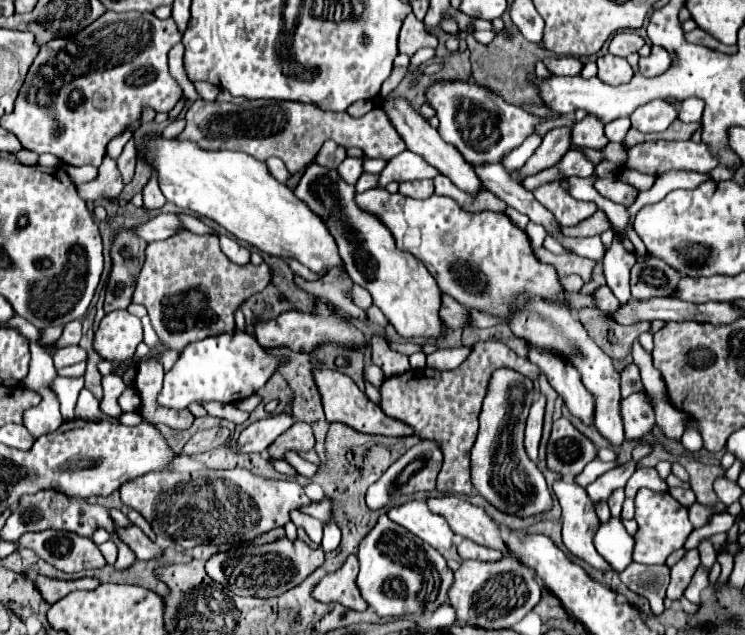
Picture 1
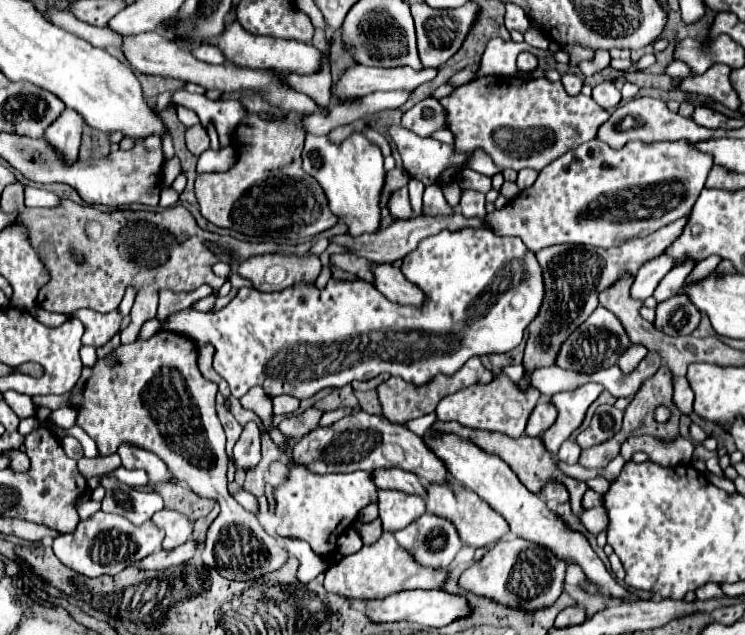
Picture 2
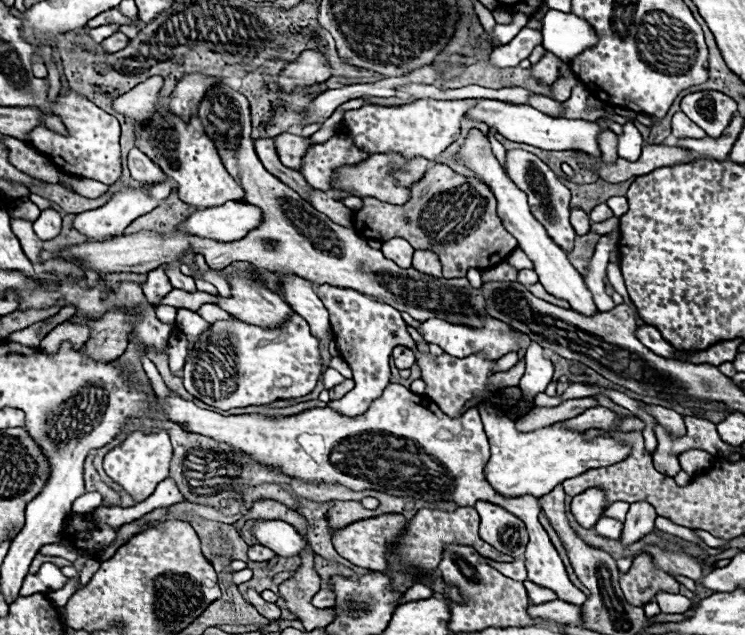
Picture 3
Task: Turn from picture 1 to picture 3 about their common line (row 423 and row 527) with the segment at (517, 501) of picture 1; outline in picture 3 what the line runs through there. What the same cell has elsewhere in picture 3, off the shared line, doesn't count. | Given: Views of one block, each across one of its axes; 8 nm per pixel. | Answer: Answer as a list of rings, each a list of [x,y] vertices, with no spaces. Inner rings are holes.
[[[484,500],[476,502],[474,508],[480,514],[480,538],[492,544],[498,552],[520,558],[528,544],[524,522],[510,512],[504,512],[504,508]]]

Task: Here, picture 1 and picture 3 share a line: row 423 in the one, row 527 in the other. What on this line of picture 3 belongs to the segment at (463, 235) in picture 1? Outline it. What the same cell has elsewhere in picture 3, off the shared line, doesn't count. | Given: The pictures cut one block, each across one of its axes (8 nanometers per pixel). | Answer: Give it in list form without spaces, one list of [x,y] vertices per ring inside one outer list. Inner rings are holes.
[[[602,516],[602,518],[596,522],[594,530],[596,530],[600,536],[608,538],[608,540],[618,540],[620,534],[622,534],[622,524],[620,524],[618,520],[614,520],[614,518]]]

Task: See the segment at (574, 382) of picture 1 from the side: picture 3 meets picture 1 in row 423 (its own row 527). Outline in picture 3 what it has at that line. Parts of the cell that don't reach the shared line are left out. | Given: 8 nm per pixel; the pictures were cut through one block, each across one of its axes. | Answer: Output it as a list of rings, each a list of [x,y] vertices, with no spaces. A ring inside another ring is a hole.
[[[590,488],[588,492],[582,492],[580,496],[572,498],[572,514],[584,528],[594,528],[604,508],[606,508],[606,498],[604,492],[598,488]]]

